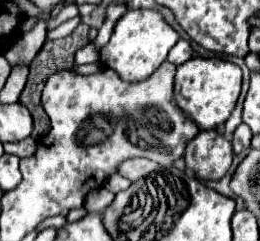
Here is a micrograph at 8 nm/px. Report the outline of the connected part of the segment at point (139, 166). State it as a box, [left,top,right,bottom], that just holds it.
[116,158,158,182]

